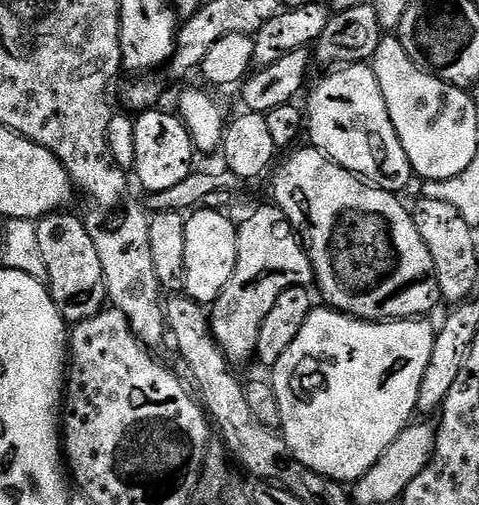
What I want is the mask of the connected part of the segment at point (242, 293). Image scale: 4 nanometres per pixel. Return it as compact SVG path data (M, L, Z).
M277 205L262 207L254 211L243 223L237 224L238 260L232 273L232 281L220 293L220 297L209 308L210 328L232 365L253 360L258 353L260 329L264 317L272 313L276 297L293 287L310 287L314 283L314 266L310 252L294 236L294 227L285 210Z

